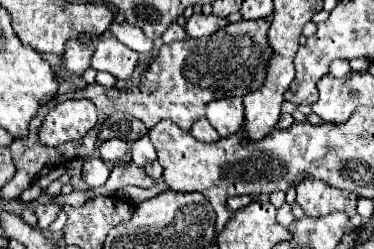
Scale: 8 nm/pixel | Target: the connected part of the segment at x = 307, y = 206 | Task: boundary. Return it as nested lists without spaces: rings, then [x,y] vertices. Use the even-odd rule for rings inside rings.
[[[312,178],[302,180],[296,186],[296,192],[298,192],[296,202],[308,216],[318,218],[318,216],[326,216],[330,212],[344,212],[348,216],[356,214],[358,196],[354,196],[348,190],[330,188],[322,180],[312,180]]]

